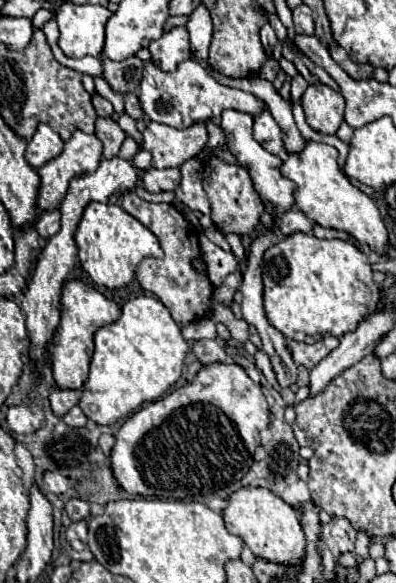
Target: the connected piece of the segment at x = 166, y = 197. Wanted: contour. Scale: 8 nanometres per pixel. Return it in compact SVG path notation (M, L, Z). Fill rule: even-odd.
M138 185L134 191L141 199L143 199L147 202L169 203L169 204L174 204L174 202L175 202L175 193L173 191L151 193L151 192L147 192L147 190L140 187L140 185Z

